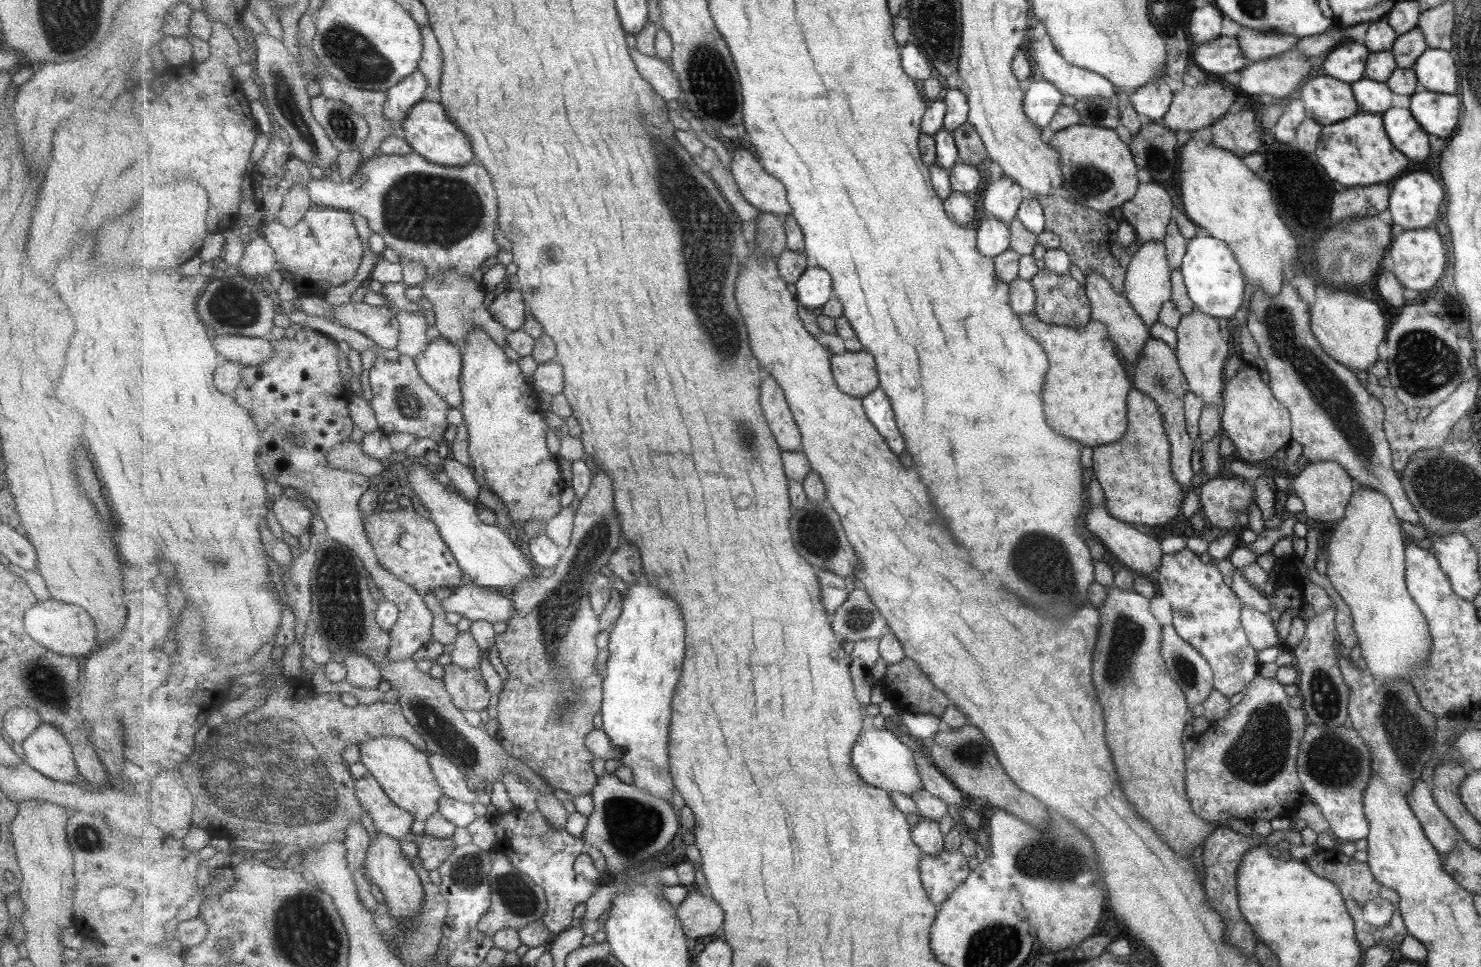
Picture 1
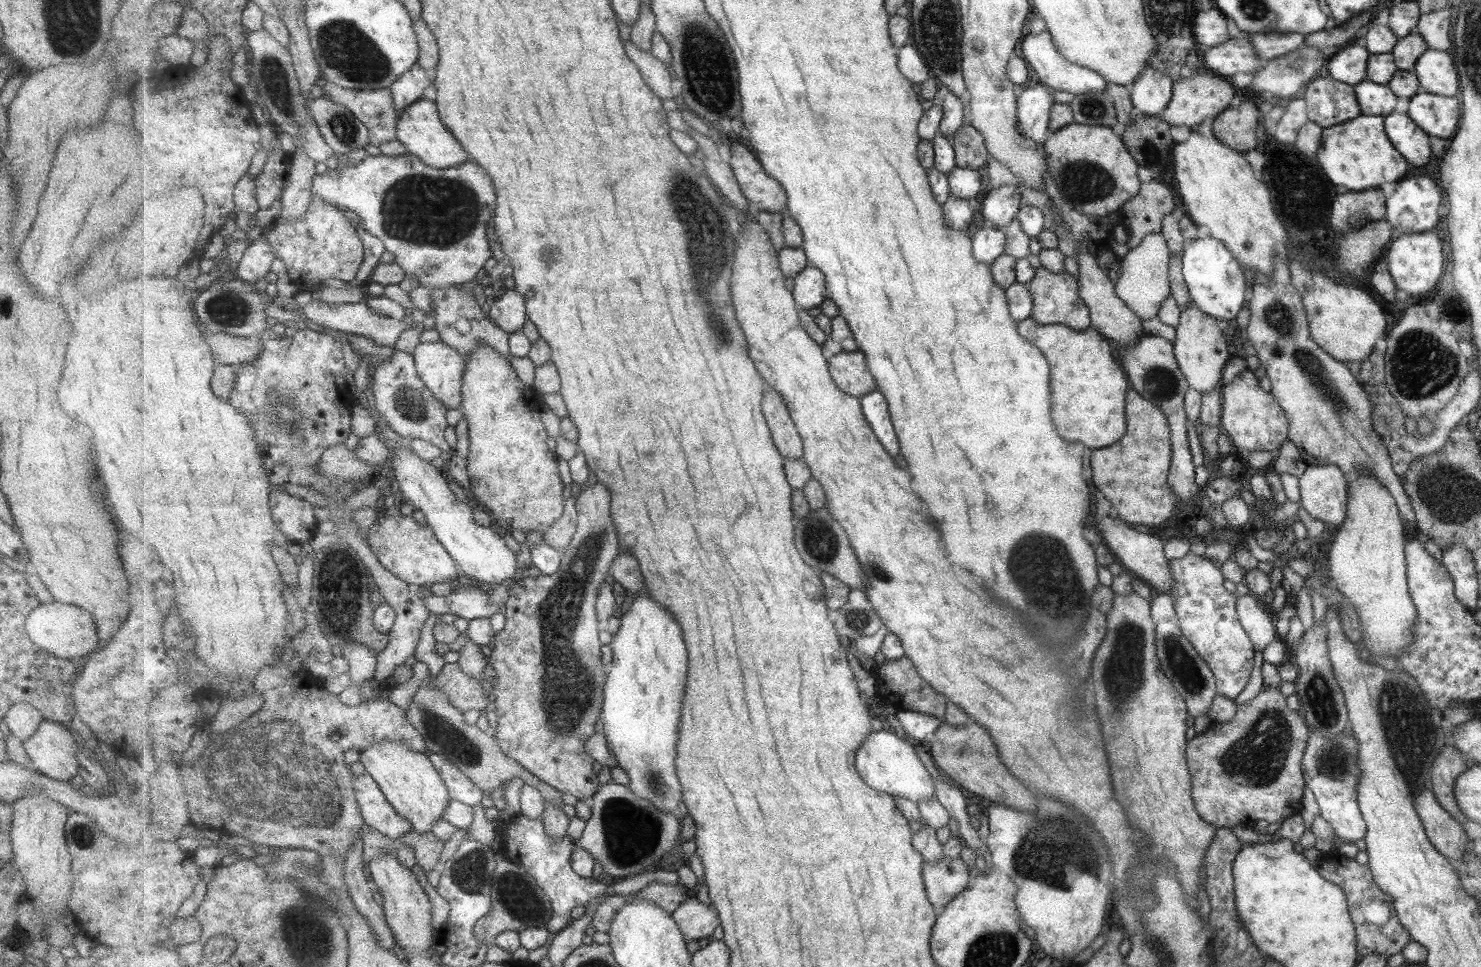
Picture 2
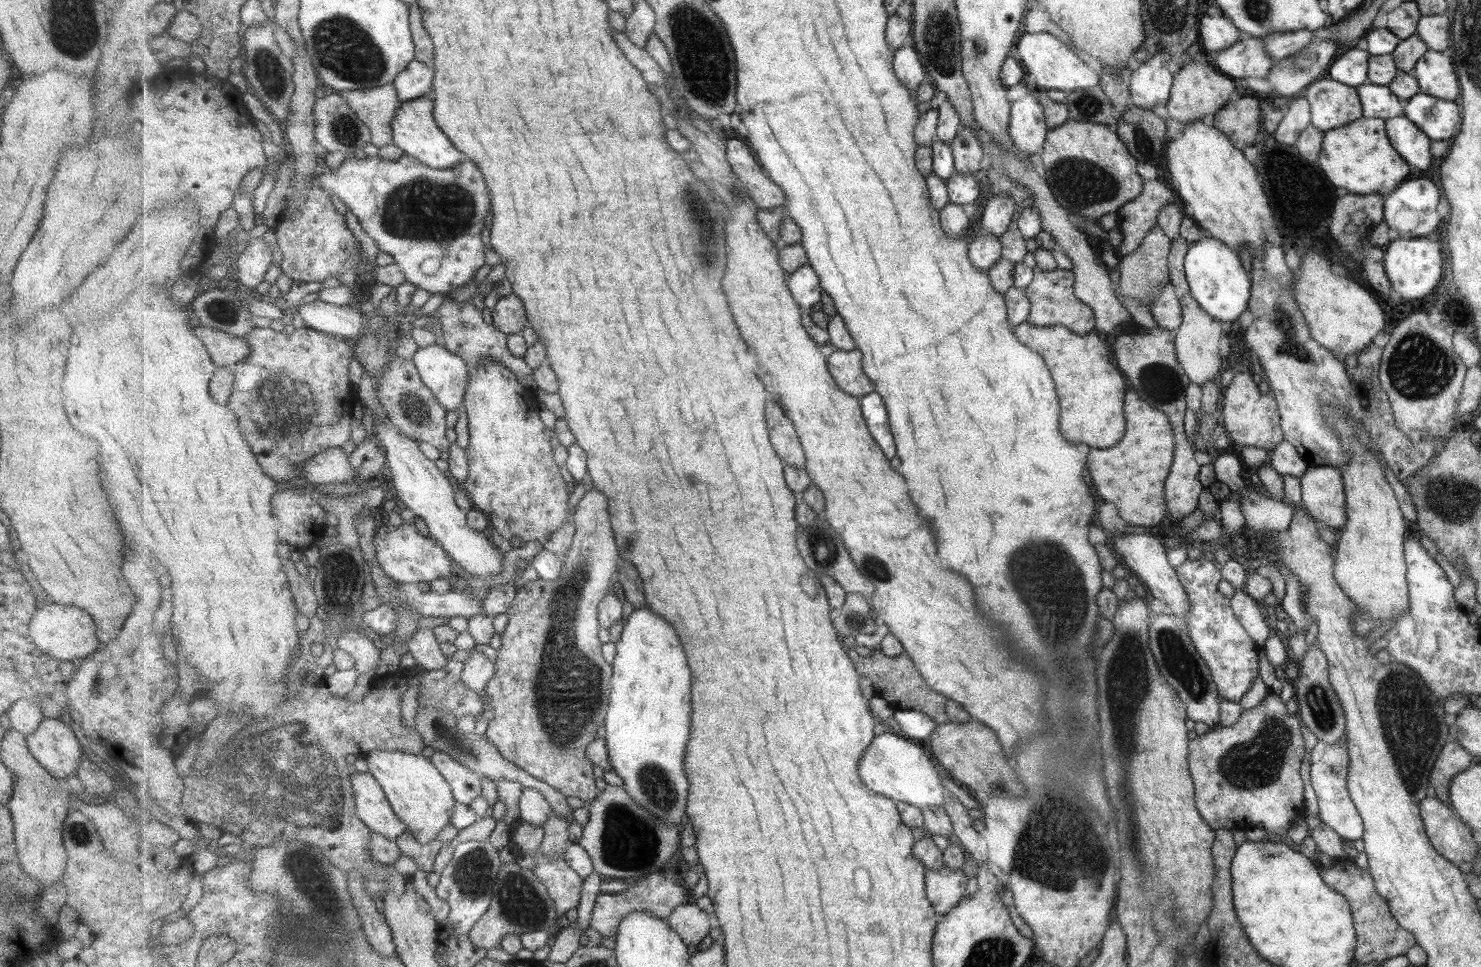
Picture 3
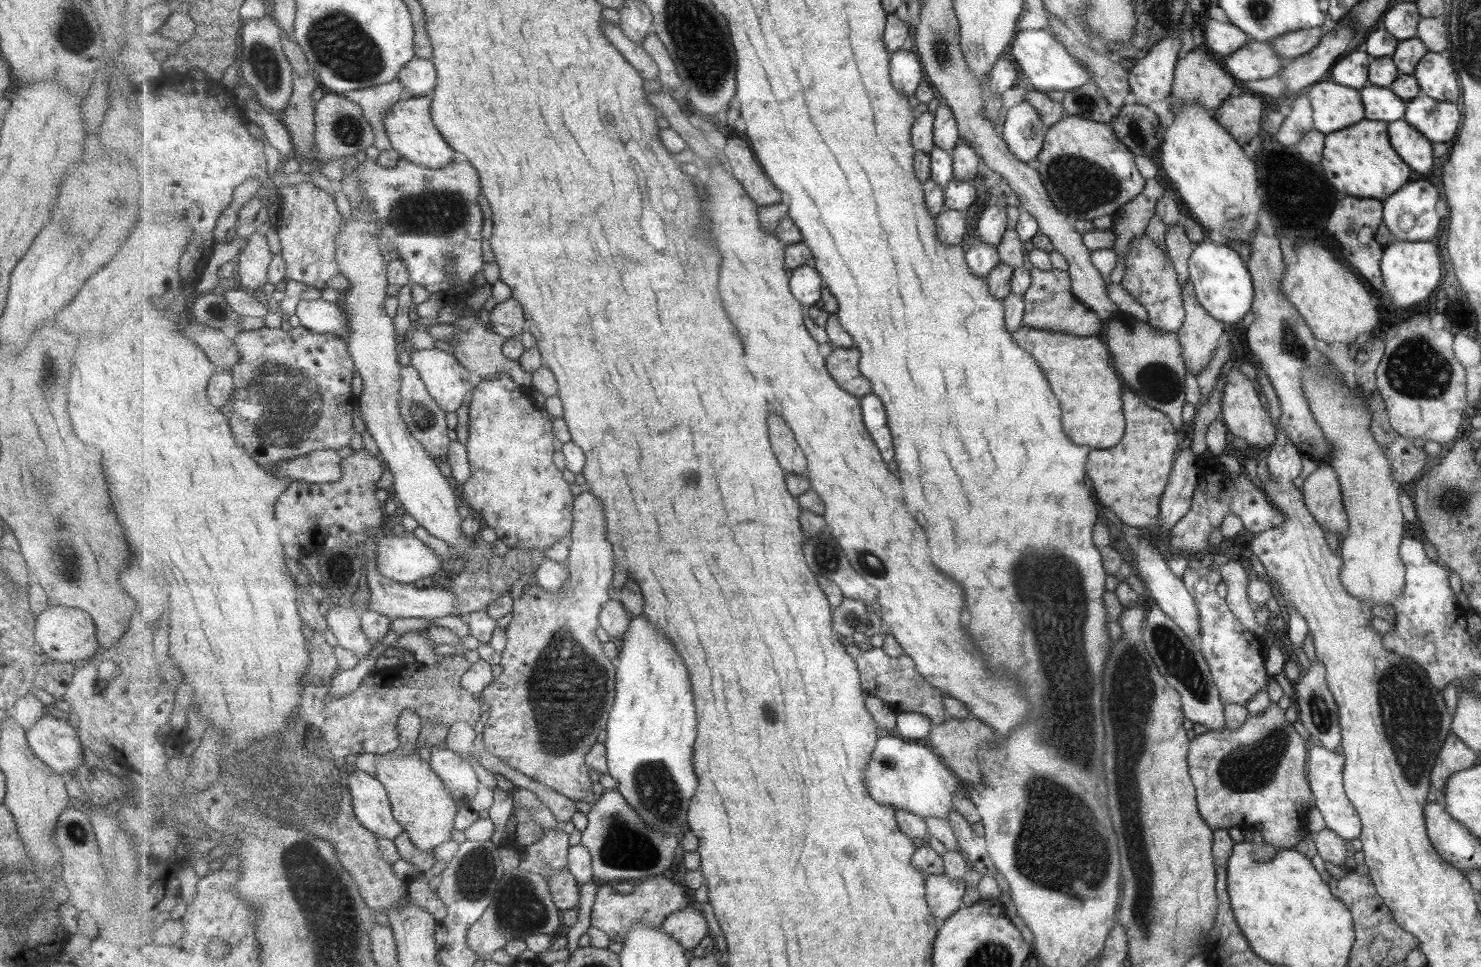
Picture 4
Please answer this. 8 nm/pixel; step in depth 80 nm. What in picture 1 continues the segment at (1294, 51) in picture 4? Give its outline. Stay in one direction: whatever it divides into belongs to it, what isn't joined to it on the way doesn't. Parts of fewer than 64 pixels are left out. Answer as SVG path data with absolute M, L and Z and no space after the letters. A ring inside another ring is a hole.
M1243 27L1234 39L1238 41L1249 62L1265 61L1272 56L1293 49L1298 40L1295 36L1264 34Z

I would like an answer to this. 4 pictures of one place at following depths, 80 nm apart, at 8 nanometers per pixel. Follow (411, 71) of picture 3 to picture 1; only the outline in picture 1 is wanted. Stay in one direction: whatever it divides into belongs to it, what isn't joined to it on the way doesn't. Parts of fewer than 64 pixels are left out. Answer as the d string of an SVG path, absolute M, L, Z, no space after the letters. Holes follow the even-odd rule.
M417 69L399 84L388 90L388 101L386 102L386 117L397 128L406 120L408 112L425 98L425 90L430 87L428 78Z

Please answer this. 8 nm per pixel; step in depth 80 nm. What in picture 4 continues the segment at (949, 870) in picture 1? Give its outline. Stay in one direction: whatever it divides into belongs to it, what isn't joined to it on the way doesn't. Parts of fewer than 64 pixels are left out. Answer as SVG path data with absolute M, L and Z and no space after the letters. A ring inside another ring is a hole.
M945 876L926 878L926 899L930 904L931 911L938 918L939 926L961 909L961 896L965 894L965 886L960 880L951 880Z

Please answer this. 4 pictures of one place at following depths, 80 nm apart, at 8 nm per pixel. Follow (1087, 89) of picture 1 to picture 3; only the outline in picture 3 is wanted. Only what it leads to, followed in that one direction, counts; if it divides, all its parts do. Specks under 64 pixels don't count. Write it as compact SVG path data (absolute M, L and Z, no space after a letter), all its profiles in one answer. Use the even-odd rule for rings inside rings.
M1047 32L1037 34L1023 33L1015 44L1013 55L1030 78L1030 86L1036 90L1061 90L1071 92L1075 89L1086 89L1098 84L1096 74L1082 56L1075 53L1063 39L1059 40Z

